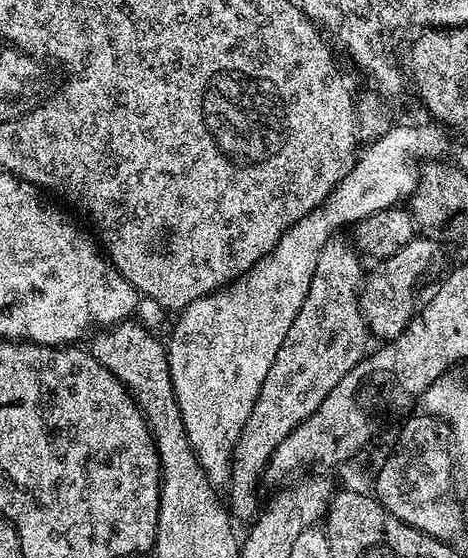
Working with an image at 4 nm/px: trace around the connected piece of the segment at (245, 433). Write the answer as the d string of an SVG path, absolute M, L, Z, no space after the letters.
M342 237L331 238L330 242L324 245L320 261L316 261L308 297L304 297L304 305L300 305L300 313L296 321L292 321L292 329L288 329L288 337L284 337L284 345L280 345L276 361L272 361L272 369L268 369L268 377L264 377L264 385L252 405L252 413L236 441L234 454L230 456L229 506L235 516L243 515L247 521L253 520L259 510L258 479L260 483L266 467L270 464L272 453L309 415L316 413L320 401L324 401L324 397L328 397L328 393L336 389L340 377L347 375L368 354L368 328L362 310L358 308L359 287L364 279L361 263L363 260L349 242L346 244L338 238Z

